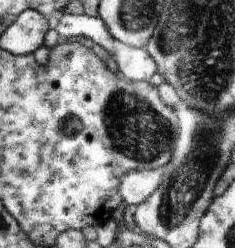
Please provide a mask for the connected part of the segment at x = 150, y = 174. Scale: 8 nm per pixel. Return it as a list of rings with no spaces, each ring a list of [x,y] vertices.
[[[163,169],[130,171],[119,183],[119,195],[129,205],[139,205],[147,201],[155,193],[155,189],[163,181]]]

